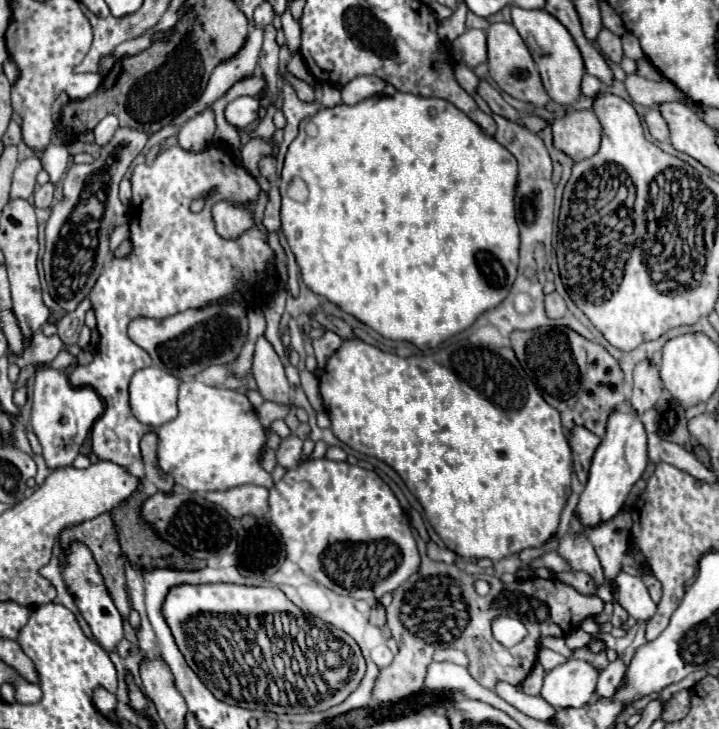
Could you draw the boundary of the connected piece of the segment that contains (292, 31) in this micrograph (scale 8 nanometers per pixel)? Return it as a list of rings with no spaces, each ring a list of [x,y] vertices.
[[[289,6],[280,17],[282,29],[286,37],[286,44],[290,49],[290,53],[294,55],[301,45],[301,29],[299,21],[292,17]]]

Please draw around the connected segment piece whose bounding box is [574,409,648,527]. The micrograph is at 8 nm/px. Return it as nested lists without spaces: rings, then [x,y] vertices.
[[[614,409],[608,421],[606,435],[592,457],[592,465],[588,471],[588,483],[574,509],[576,523],[580,523],[582,527],[596,527],[616,517],[632,485],[642,477],[646,465],[648,465],[648,451],[646,451],[646,431],[644,431],[642,421],[636,417],[634,411]]]

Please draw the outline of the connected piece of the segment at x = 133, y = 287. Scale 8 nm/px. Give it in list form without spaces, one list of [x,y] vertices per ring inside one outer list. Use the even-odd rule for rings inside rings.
[[[170,145],[164,151],[158,153],[156,161],[146,167],[146,165],[136,165],[132,171],[132,205],[140,205],[138,213],[130,219],[130,241],[132,241],[132,251],[130,255],[116,259],[112,257],[106,265],[104,271],[100,273],[96,287],[90,291],[90,301],[95,312],[96,323],[98,323],[98,351],[92,359],[90,365],[76,365],[74,371],[70,373],[70,383],[72,387],[90,387],[94,389],[100,399],[104,401],[104,413],[96,419],[92,425],[92,449],[94,453],[104,459],[118,463],[122,467],[130,467],[134,461],[140,461],[140,439],[152,431],[152,427],[140,423],[128,405],[128,383],[130,377],[136,373],[136,369],[144,369],[152,365],[150,355],[138,347],[130,337],[128,337],[128,323],[136,317],[152,317],[152,319],[164,319],[174,313],[186,311],[190,307],[206,307],[210,303],[222,301],[222,299],[234,299],[236,289],[242,283],[248,283],[252,287],[252,293],[246,295],[246,301],[254,301],[254,289],[260,281],[266,279],[270,271],[274,271],[274,253],[266,243],[266,235],[252,227],[238,239],[224,239],[218,235],[214,219],[212,219],[212,205],[218,201],[230,201],[236,205],[246,205],[254,209],[258,195],[260,195],[260,185],[256,179],[236,161],[232,155],[220,147],[220,145],[210,145],[202,151],[186,151],[180,145]],[[210,189],[216,189],[214,197],[206,201],[204,209],[200,213],[192,213],[190,205],[194,199],[202,197]]]

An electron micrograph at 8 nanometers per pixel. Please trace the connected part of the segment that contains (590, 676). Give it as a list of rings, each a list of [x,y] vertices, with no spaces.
[[[568,659],[544,677],[542,697],[556,709],[584,707],[596,691],[598,671],[588,661]]]

